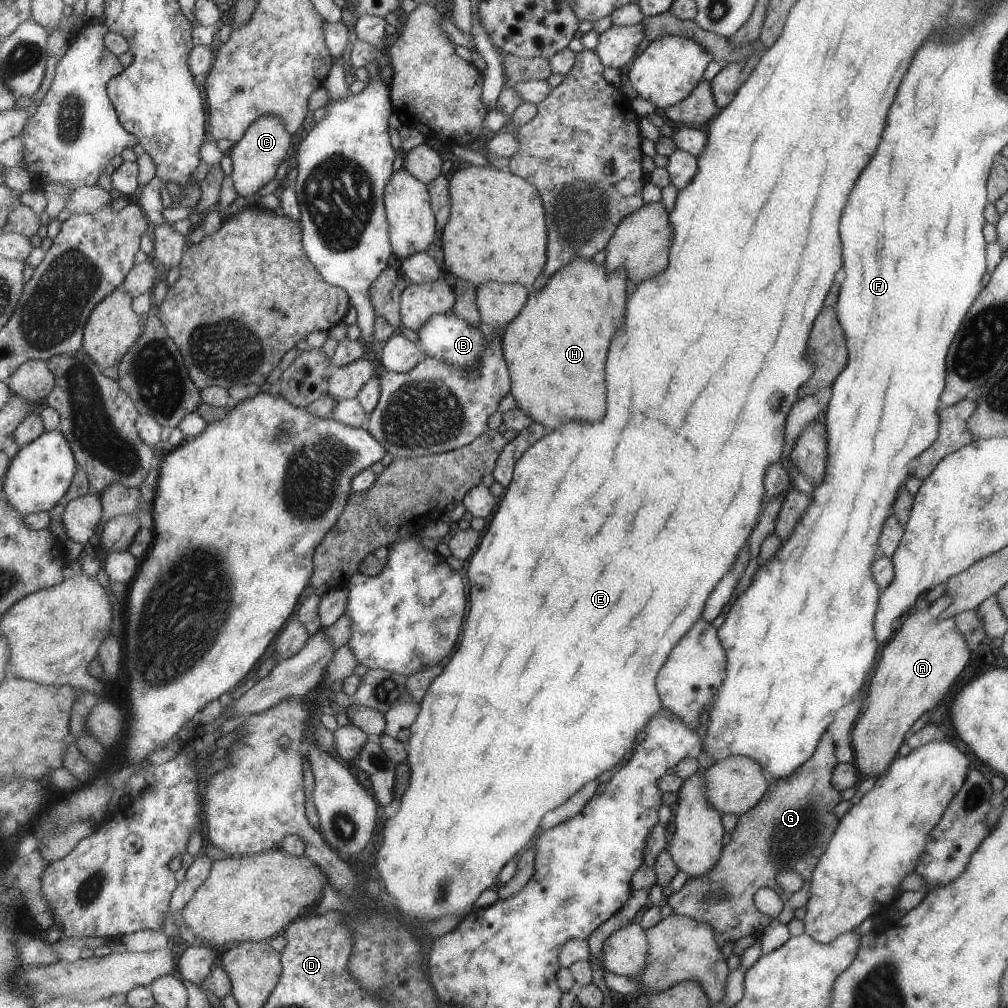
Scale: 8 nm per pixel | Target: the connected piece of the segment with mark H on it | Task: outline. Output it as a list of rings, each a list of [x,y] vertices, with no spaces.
[[[575,259],[569,264],[560,268],[550,279],[549,282],[540,289],[531,288],[528,296],[527,304],[523,307],[521,314],[509,324],[503,334],[502,346],[507,364],[510,366],[512,376],[512,395],[515,396],[519,403],[519,408],[523,409],[535,423],[542,424],[548,428],[548,432],[557,429],[559,424],[571,422],[571,420],[581,420],[581,422],[597,422],[603,418],[605,414],[605,380],[603,380],[603,364],[605,364],[605,354],[607,354],[607,344],[615,332],[615,328],[619,328],[619,324],[623,322],[623,306],[625,306],[625,298],[629,292],[625,292],[627,284],[625,284],[625,269],[619,269],[607,272],[603,263],[592,263],[592,259]]]

